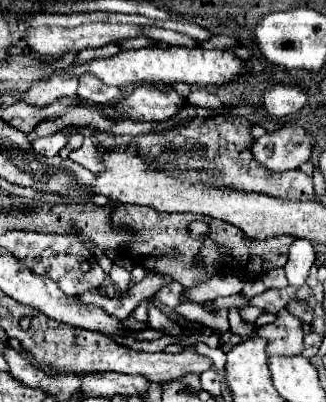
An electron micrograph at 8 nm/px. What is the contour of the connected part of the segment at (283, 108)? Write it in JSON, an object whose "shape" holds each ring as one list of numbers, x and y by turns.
{"shape":[[275,85,265,91,265,111,275,117,285,117,289,113,297,113,307,103,309,95,301,87]]}

